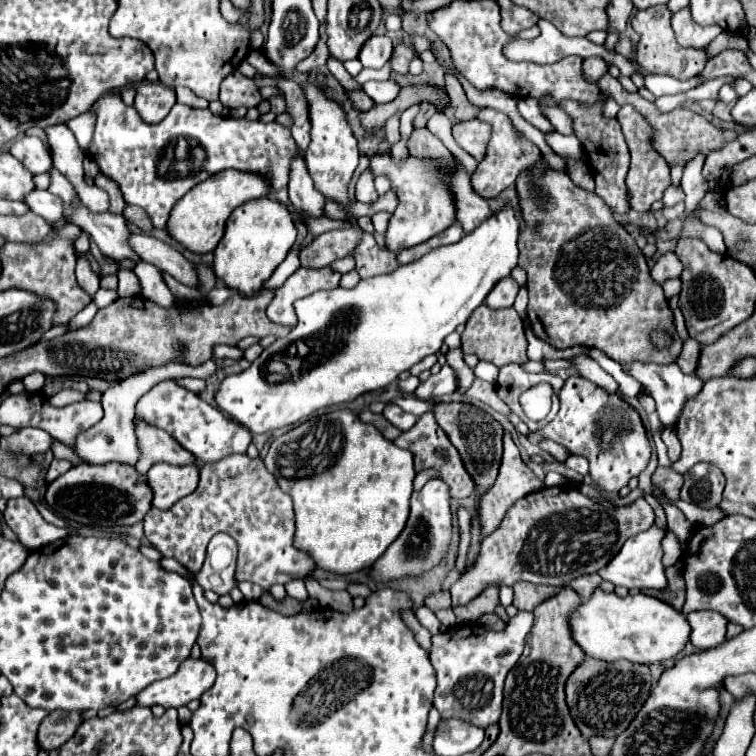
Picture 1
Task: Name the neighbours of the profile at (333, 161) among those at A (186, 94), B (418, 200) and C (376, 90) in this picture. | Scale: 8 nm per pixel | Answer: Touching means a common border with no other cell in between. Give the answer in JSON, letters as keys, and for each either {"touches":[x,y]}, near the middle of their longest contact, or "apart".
{"A":"apart","B":{"touches":[397,199]},"C":"apart"}

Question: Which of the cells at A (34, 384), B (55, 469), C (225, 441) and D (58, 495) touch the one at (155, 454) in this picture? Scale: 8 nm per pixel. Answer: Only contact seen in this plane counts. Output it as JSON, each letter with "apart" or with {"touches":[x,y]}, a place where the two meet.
{"A":"apart","B":"apart","C":{"touches":[170,434]},"D":{"touches":[138,471]}}

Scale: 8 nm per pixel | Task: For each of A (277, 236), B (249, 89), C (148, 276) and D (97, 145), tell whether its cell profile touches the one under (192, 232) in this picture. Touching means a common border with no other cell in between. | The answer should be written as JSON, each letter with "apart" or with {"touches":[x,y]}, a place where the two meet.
{"A":{"touches":[232,212]},"B":"apart","C":"apart","D":{"touches":[214,174]}}

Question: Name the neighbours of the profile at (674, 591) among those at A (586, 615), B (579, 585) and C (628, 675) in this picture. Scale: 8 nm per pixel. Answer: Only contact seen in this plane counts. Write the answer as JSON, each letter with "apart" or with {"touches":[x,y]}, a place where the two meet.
{"A":{"touches":[663,601]},"B":"apart","C":"apart"}

